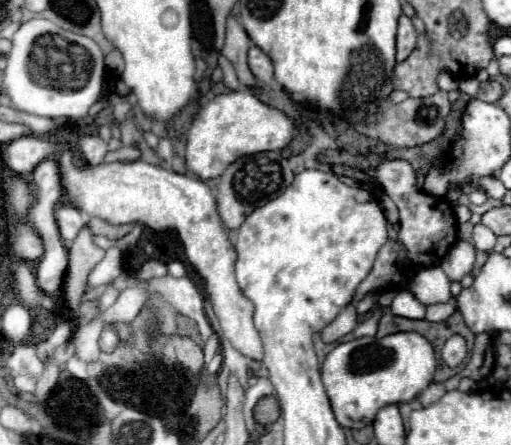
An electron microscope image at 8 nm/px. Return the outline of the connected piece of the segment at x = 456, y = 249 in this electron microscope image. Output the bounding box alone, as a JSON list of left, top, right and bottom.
[441,240,475,282]

